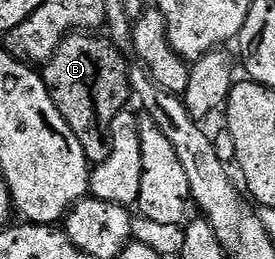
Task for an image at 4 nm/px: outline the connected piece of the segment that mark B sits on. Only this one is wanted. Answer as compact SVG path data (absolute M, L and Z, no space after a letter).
M76 30L65 37L53 58L41 68L47 92L57 110L61 110L61 118L65 118L69 130L77 134L77 142L81 142L81 150L85 150L85 158L91 166L109 158L111 119L128 107L127 99L130 101L133 96L128 65L123 65L119 56L122 56L120 49L110 39L103 37L102 40L99 34Z

